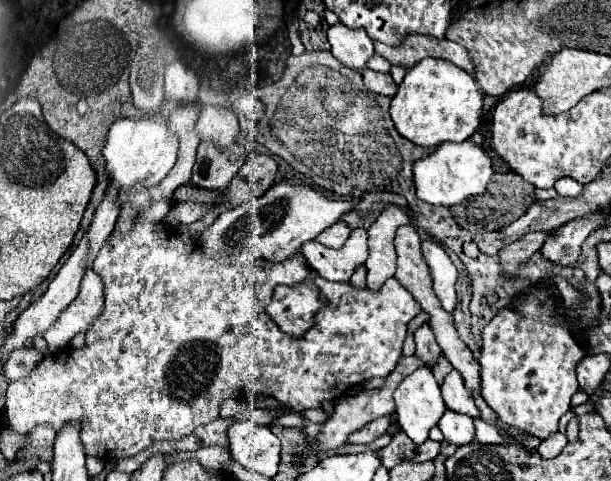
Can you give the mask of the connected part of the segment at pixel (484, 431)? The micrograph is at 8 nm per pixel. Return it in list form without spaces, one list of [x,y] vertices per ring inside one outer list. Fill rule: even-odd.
[[[480,417],[474,419],[474,425],[476,425],[476,439],[478,439],[478,443],[484,443],[484,445],[490,443],[492,445],[492,443],[500,443],[502,441],[498,429],[486,425]]]

